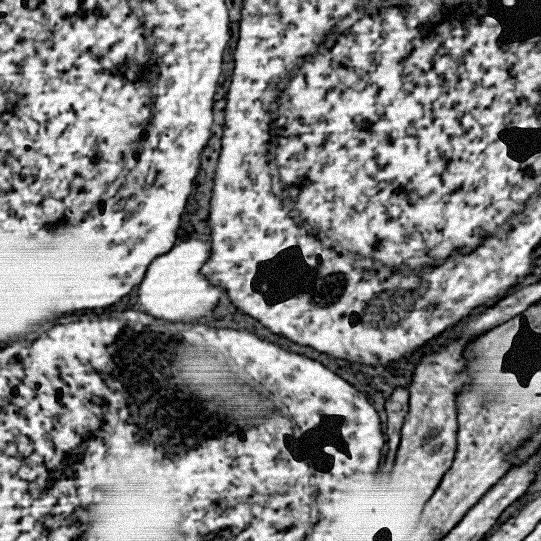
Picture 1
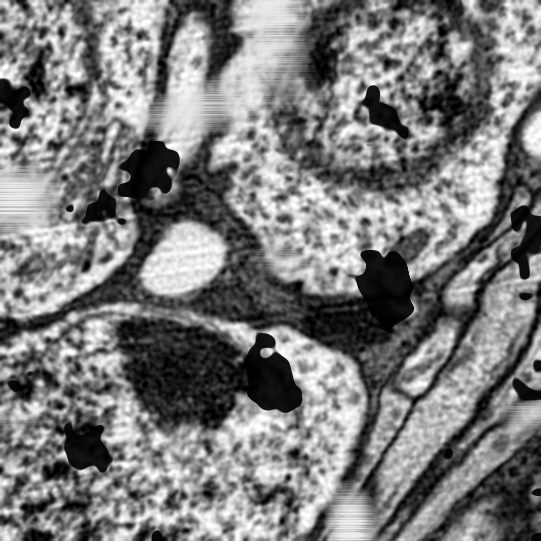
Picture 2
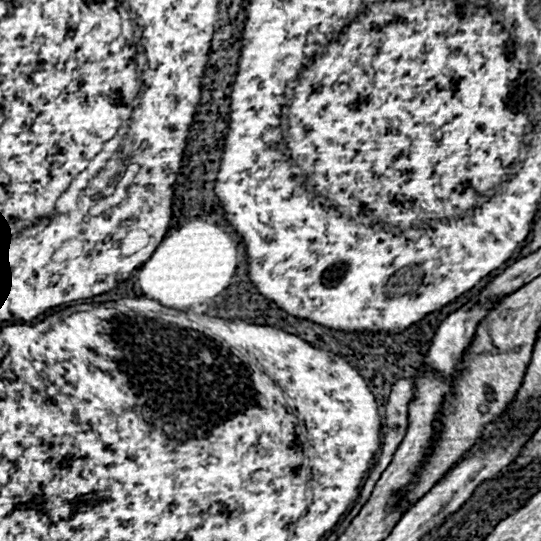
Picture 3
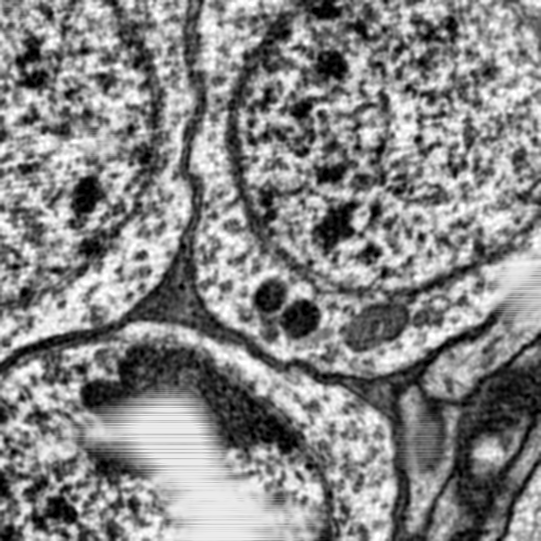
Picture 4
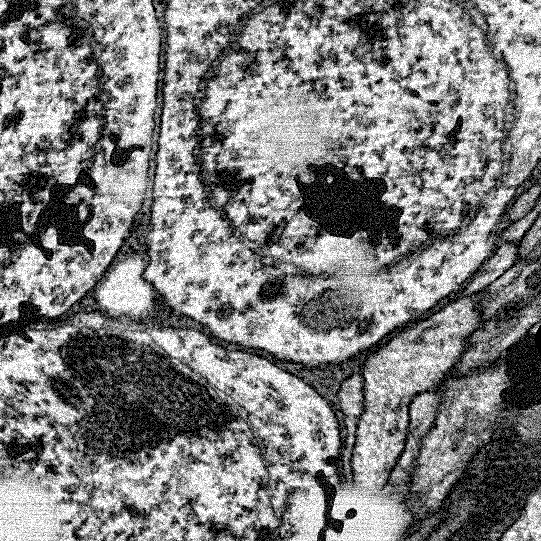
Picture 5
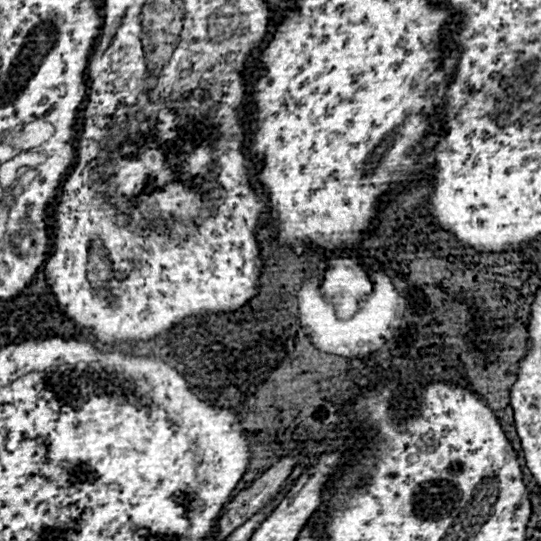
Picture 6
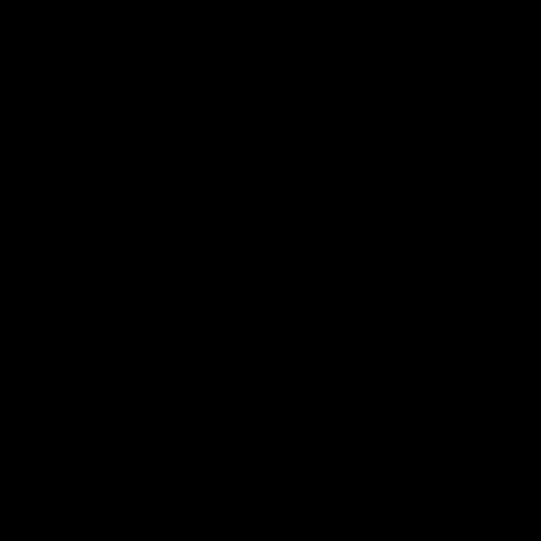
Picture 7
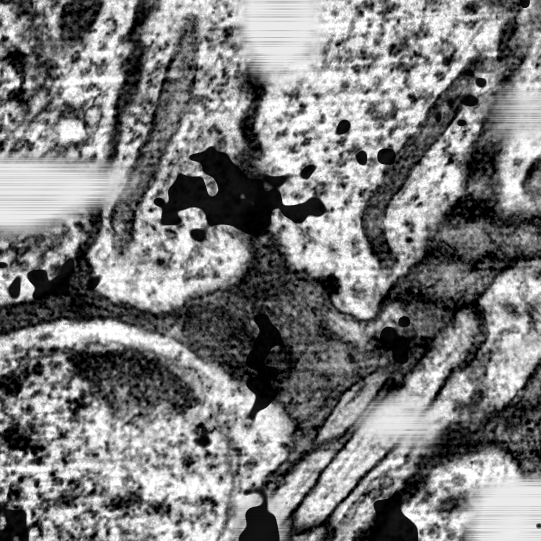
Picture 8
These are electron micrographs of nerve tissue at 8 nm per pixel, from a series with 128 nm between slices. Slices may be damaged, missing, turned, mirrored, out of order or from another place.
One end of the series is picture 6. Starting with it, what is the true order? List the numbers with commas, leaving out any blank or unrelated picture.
6, 8, 2, 3, 1, 5, 4

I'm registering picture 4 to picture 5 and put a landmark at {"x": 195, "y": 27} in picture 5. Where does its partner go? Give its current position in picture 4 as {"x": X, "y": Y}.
{"x": 236, "y": 36}

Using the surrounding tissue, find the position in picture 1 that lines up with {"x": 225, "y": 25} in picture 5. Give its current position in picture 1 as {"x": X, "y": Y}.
{"x": 294, "y": 27}

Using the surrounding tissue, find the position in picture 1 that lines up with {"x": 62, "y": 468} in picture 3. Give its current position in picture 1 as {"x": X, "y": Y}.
{"x": 58, "y": 481}

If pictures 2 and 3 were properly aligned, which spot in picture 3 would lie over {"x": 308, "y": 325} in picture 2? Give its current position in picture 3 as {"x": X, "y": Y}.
{"x": 312, "y": 341}

